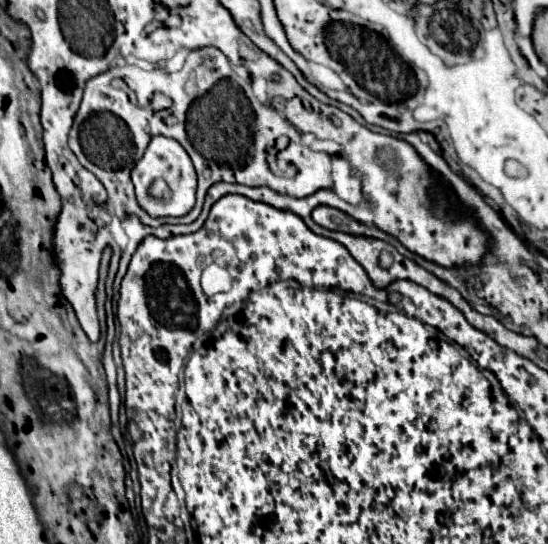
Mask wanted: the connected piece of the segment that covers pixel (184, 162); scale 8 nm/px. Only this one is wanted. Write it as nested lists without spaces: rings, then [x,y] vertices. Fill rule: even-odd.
[[[154,137],[144,153],[144,157],[136,163],[136,167],[132,169],[132,183],[134,183],[134,191],[136,191],[136,201],[138,205],[150,215],[150,217],[182,217],[186,215],[192,207],[194,207],[194,195],[196,195],[196,171],[194,165],[188,157],[188,153],[184,151],[184,147],[168,137]],[[154,179],[164,179],[170,189],[172,189],[172,197],[170,201],[160,201],[160,199],[146,199],[148,197],[148,189],[152,185]]]

